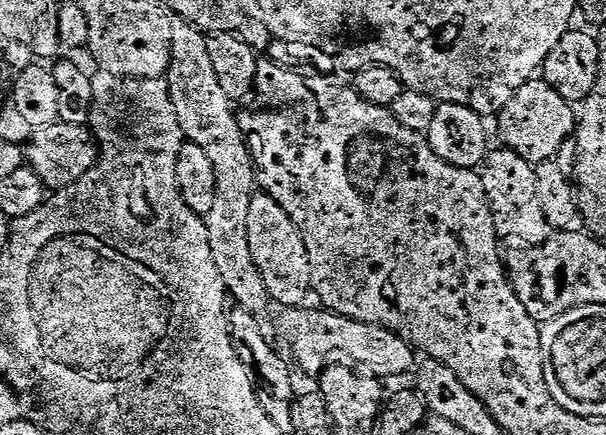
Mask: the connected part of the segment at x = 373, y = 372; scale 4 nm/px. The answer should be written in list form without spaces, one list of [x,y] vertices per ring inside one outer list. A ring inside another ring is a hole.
[[[287,306],[284,311],[284,327],[290,331],[291,354],[299,370],[301,367],[306,374],[318,377],[330,367],[340,366],[349,368],[349,372],[374,384],[406,373],[411,374],[415,370],[417,352],[396,333],[381,325],[350,320],[322,307],[309,307]]]

